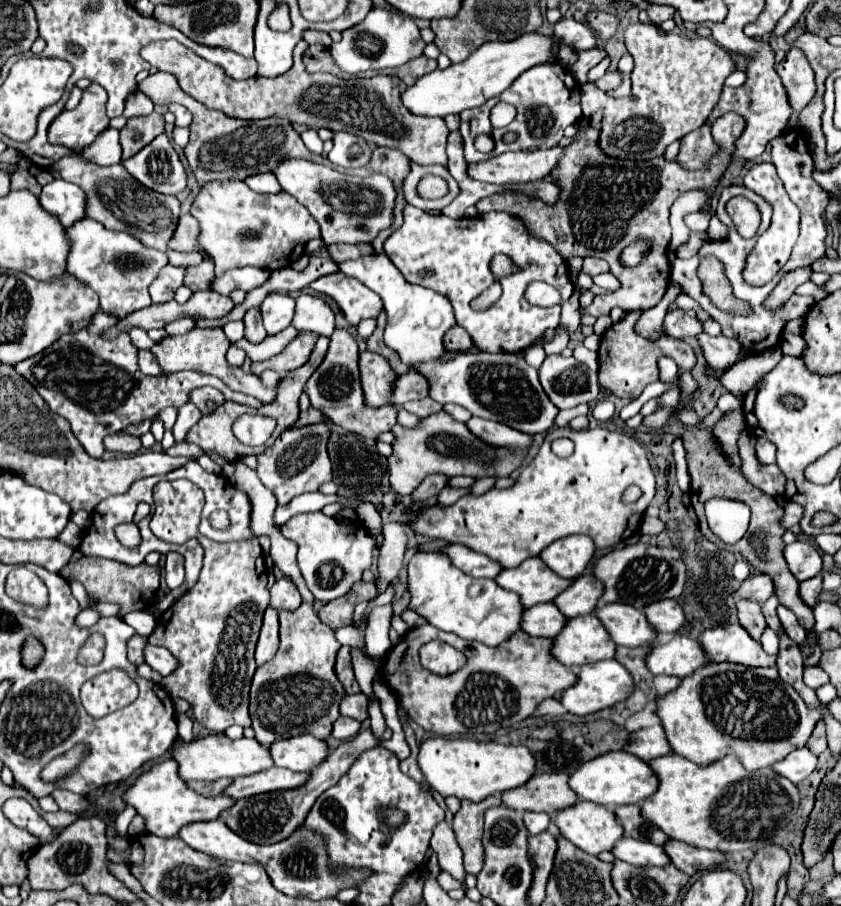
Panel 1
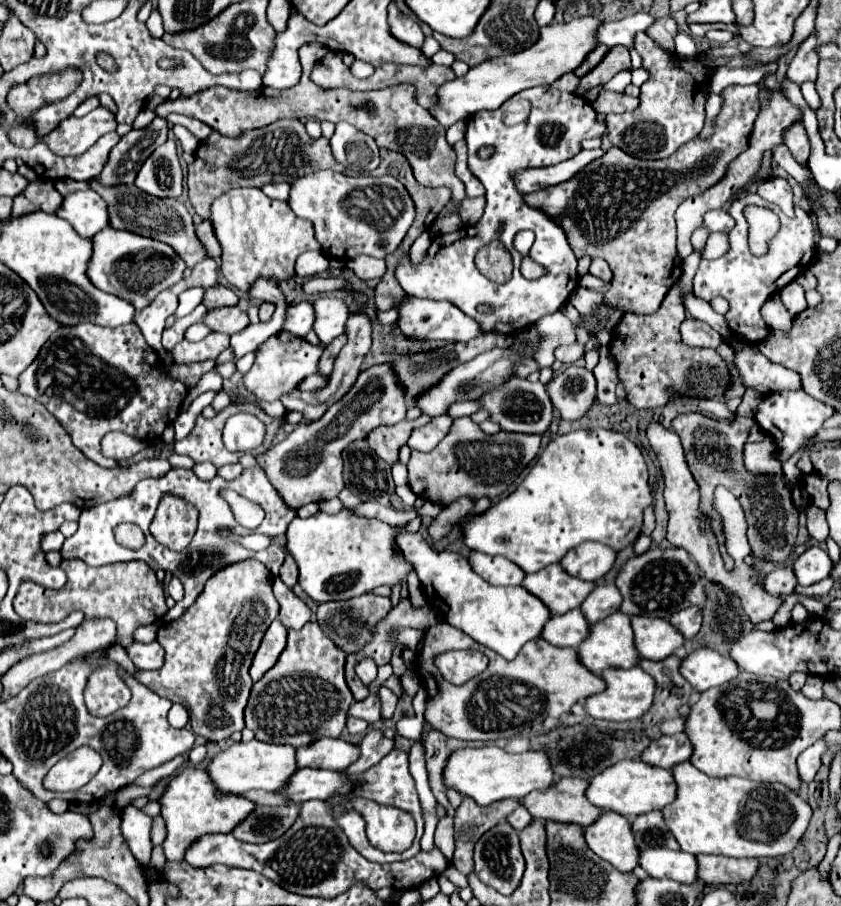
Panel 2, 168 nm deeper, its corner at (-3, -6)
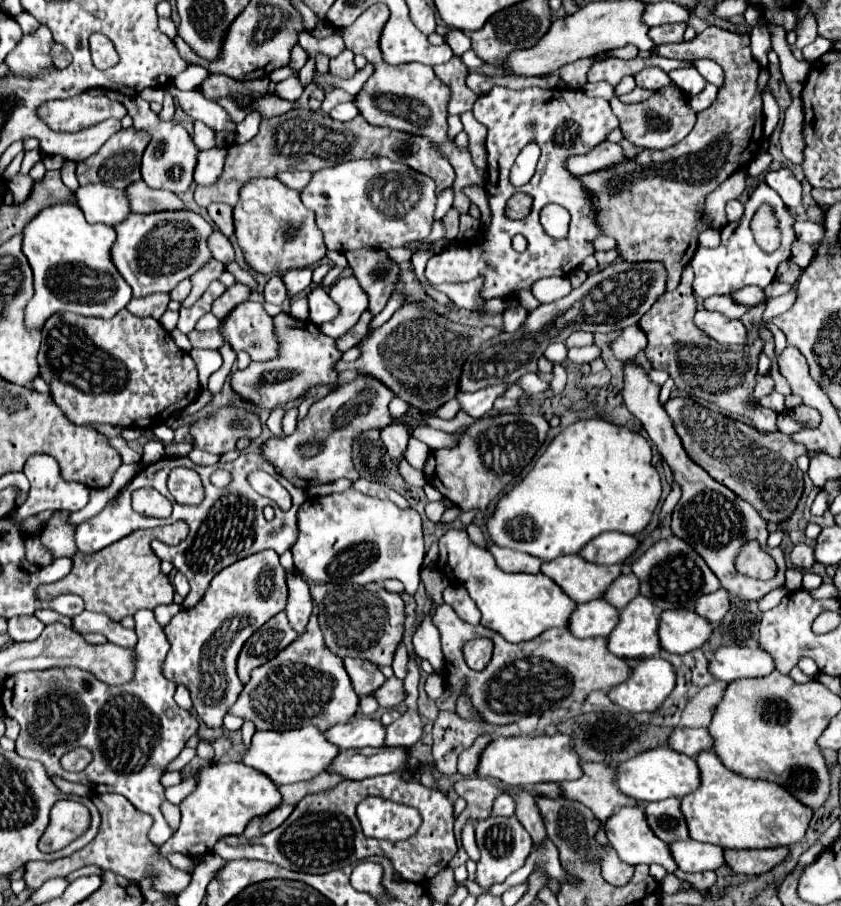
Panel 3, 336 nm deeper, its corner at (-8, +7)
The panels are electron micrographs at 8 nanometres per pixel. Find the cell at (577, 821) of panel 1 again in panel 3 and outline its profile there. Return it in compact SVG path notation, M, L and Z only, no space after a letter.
M621 808L619 812L615 812L607 826L607 838L613 844L613 848L617 850L619 858L627 864L661 864L663 868L667 868L667 872L675 872L677 870L677 862L673 860L673 856L669 856L669 844L665 844L663 840L659 840L657 836L653 836L653 830L649 828L647 820L645 820L645 812L643 808Z

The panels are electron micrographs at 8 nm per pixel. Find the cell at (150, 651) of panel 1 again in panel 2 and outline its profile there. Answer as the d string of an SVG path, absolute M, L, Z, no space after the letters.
M152 641L148 645L144 643L132 643L128 649L128 655L130 659L134 661L134 665L142 671L154 671L154 669L160 669L160 665L164 663L164 649Z

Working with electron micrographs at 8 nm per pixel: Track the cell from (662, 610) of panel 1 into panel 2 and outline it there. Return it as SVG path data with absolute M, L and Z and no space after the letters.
M698 607L680 609L680 613L672 613L670 623L672 623L676 629L680 629L680 633L682 633L686 639L692 639L692 637L700 631L700 625L702 625L700 609L698 609Z

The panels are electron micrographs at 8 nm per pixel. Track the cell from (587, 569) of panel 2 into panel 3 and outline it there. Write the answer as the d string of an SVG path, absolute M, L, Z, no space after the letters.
M605 532L593 538L579 554L593 564L611 566L625 562L639 550L639 546L641 542L635 536L625 536L621 532Z

